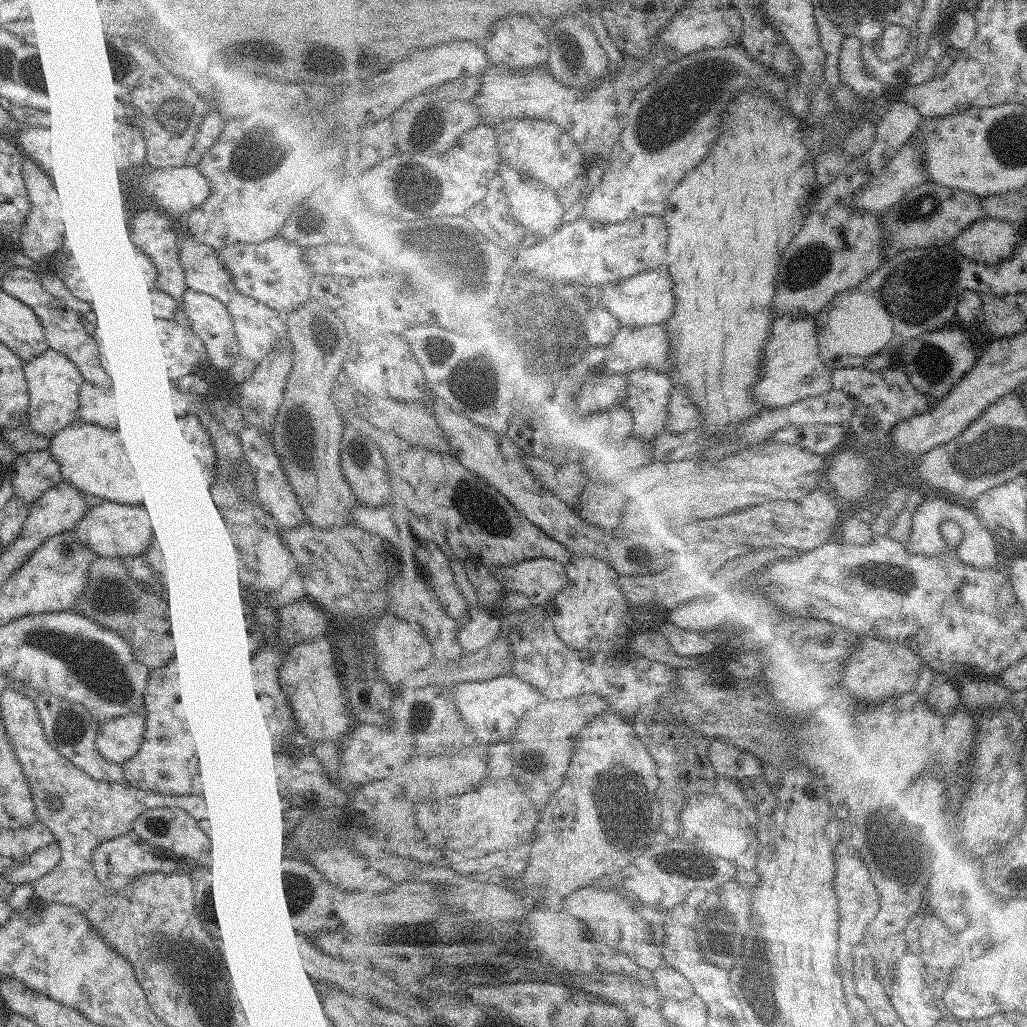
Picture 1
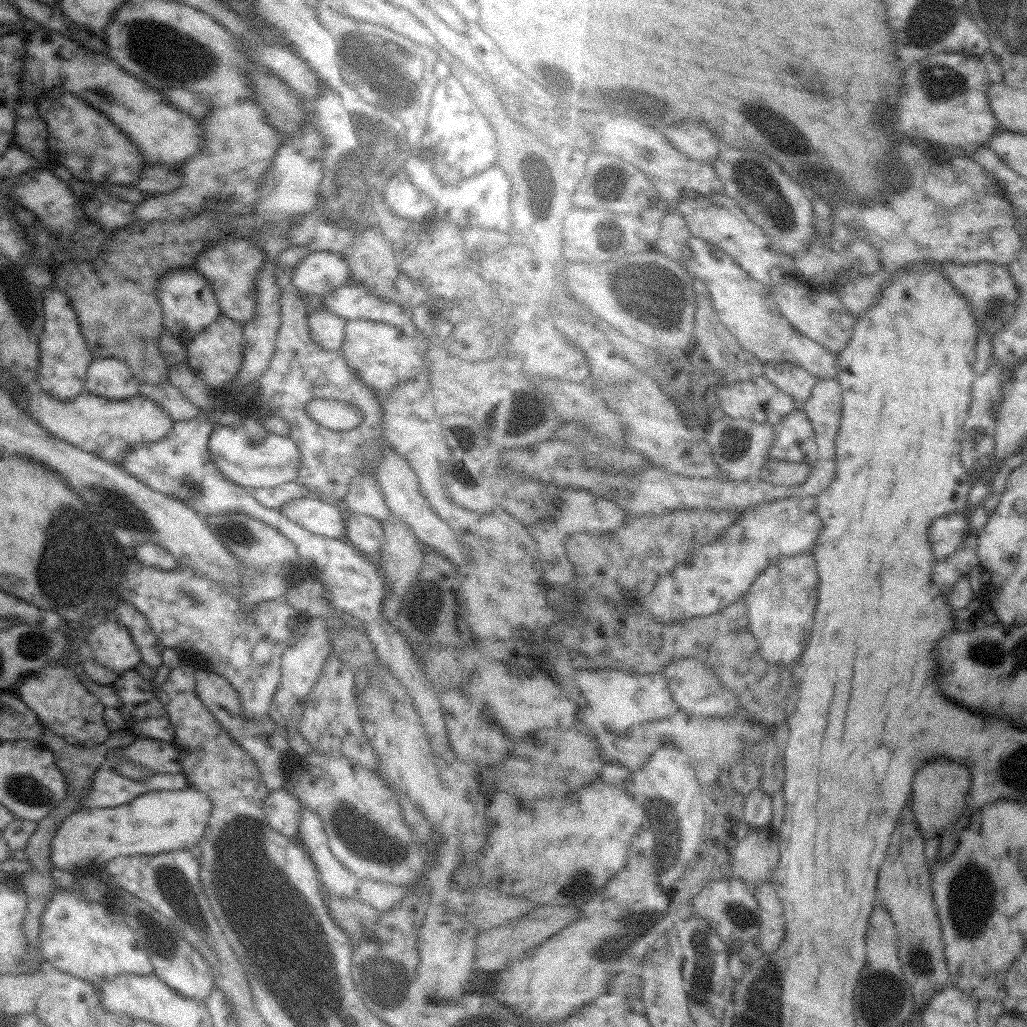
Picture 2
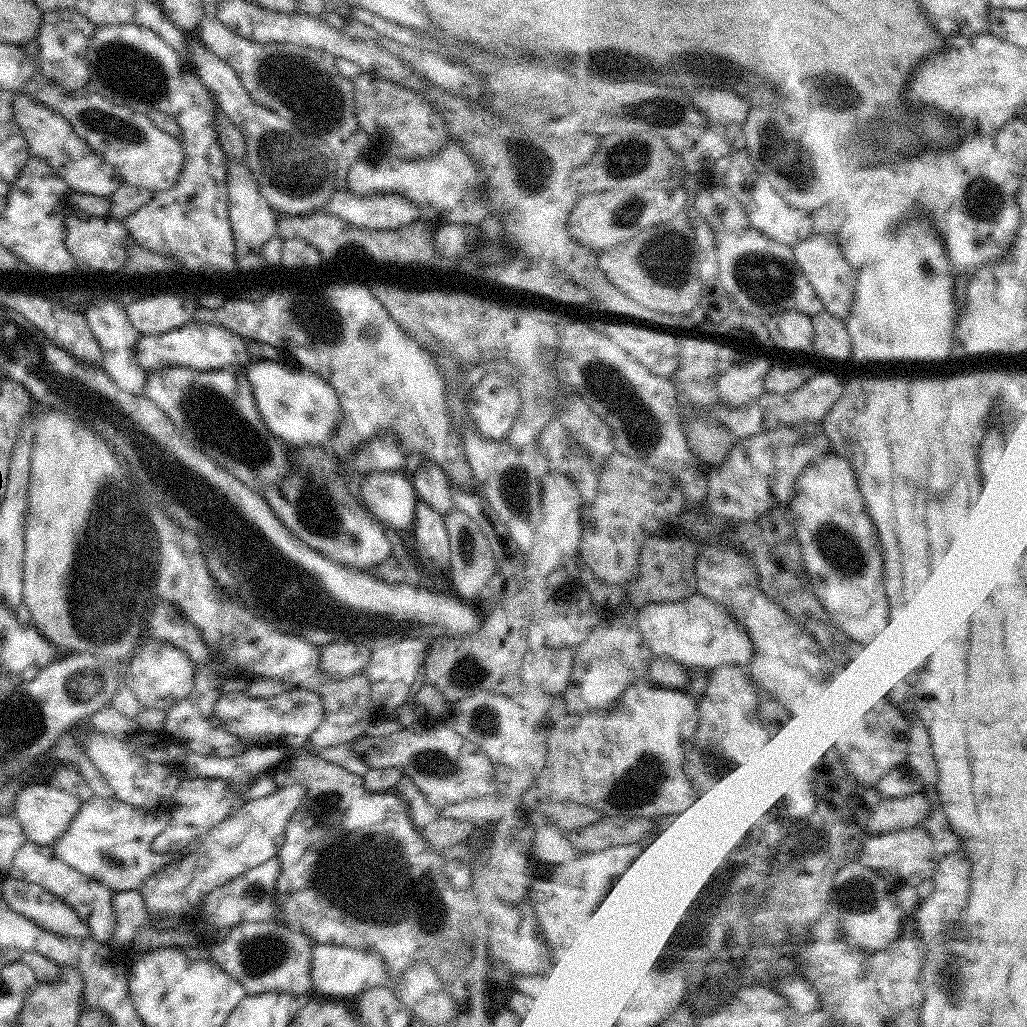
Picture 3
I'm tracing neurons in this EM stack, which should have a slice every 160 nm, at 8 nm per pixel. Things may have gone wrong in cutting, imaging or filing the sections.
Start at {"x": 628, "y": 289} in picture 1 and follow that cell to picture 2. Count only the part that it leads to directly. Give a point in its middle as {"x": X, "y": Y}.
{"x": 748, "y": 310}

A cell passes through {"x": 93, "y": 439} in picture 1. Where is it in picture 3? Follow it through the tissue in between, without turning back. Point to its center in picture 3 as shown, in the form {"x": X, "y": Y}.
{"x": 283, "y": 400}

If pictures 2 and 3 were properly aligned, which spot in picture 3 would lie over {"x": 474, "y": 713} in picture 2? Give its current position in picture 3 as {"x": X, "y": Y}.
{"x": 537, "y": 661}

